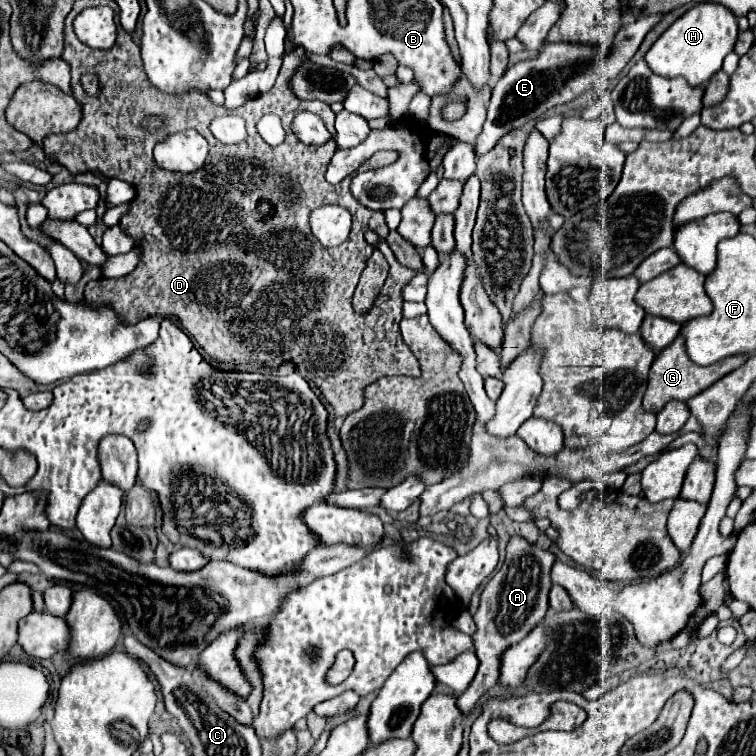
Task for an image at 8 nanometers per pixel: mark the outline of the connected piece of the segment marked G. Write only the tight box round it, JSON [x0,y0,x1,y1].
[642,336,748,414]

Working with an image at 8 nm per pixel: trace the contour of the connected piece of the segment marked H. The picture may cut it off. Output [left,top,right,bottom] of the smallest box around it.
[644,2,738,86]

